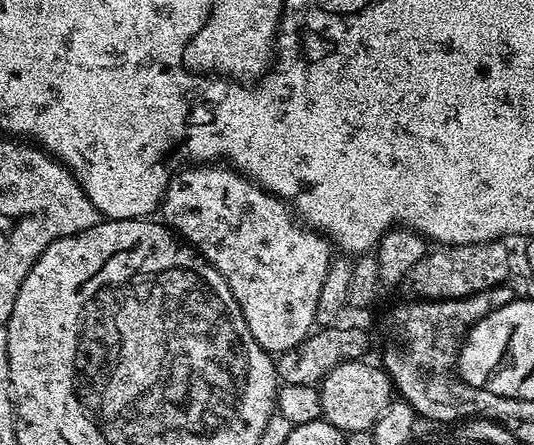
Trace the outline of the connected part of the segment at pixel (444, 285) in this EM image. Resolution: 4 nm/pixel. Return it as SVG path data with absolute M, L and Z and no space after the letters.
M504 242L472 243L471 245L441 245L430 250L410 269L407 287L421 301L459 301L492 287L502 286L511 275L508 251Z

